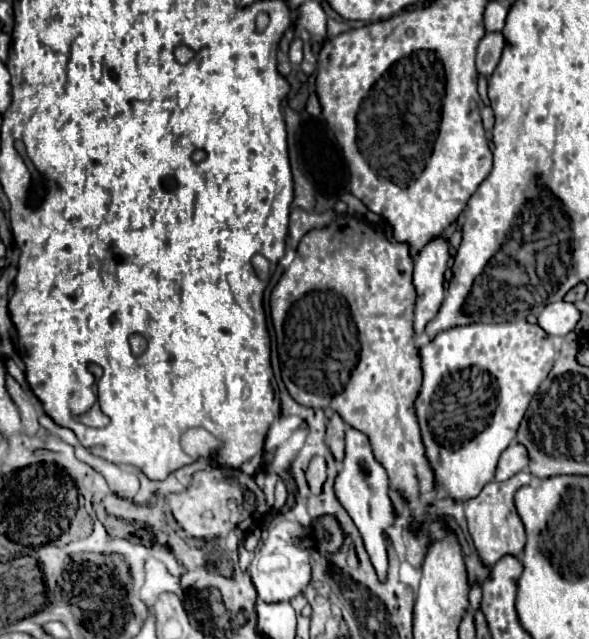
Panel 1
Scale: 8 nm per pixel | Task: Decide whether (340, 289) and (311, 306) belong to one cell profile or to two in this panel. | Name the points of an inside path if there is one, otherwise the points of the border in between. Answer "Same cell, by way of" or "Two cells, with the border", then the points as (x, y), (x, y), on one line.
Same cell, by way of (314, 306)

